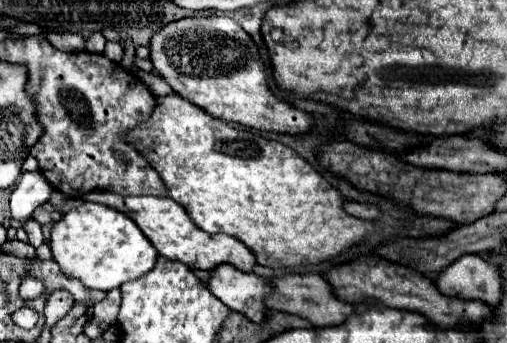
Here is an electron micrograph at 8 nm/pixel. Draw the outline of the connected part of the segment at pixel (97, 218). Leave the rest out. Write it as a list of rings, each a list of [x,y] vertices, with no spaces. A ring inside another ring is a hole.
[[[82,201],[82,205],[64,213],[64,217],[54,223],[50,249],[54,261],[66,275],[80,279],[86,287],[102,291],[110,291],[126,281],[140,279],[152,271],[158,259],[152,243],[144,237],[140,227],[128,219],[128,215],[114,211],[108,205],[90,201]]]

